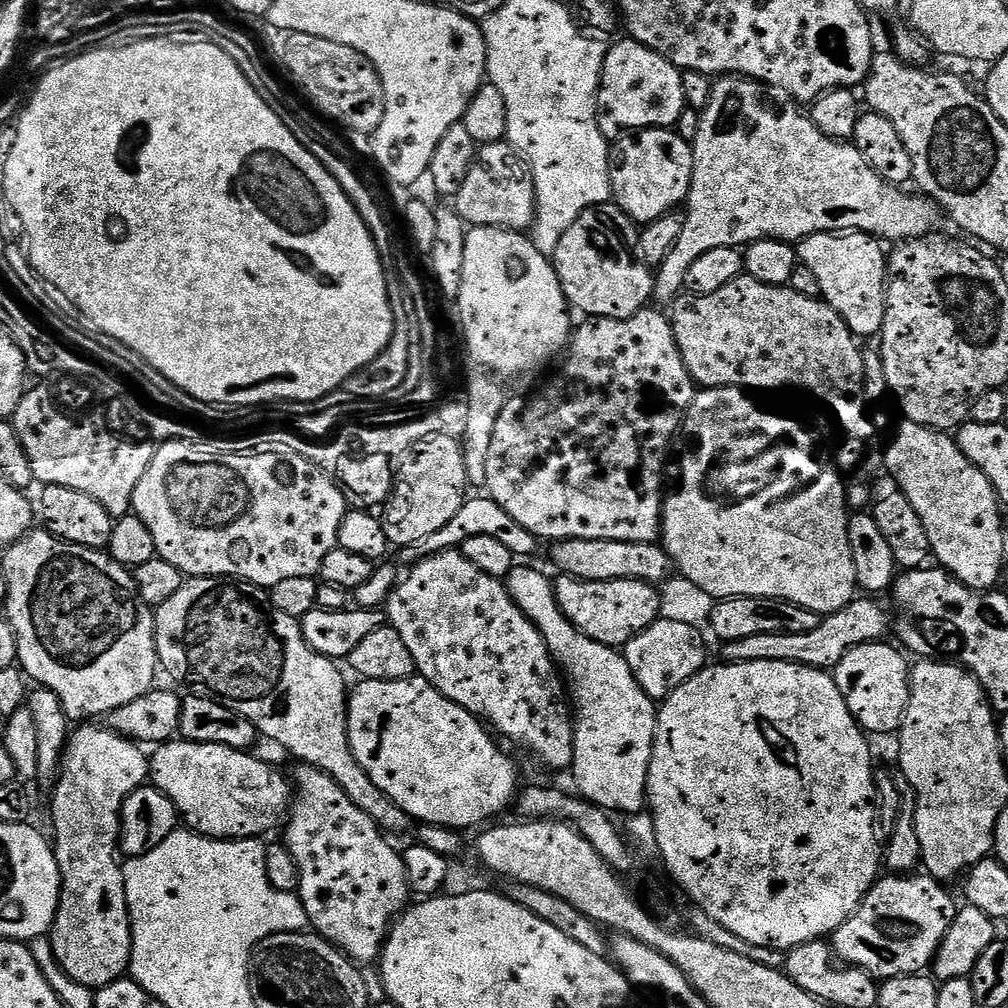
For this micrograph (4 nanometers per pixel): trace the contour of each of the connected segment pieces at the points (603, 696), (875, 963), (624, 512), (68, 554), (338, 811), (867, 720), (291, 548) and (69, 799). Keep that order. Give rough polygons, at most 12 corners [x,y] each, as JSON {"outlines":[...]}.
{"outlines":[[[551,579],[508,593],[566,681],[575,791],[645,811],[657,705],[617,649],[566,619]],[[927,874],[877,879],[830,937],[877,981],[925,971],[958,904]],[[671,319],[575,325],[483,487],[537,541],[660,540],[698,385]],[[107,551],[3,553],[29,681],[69,721],[157,683],[156,617]],[[297,763],[282,843],[311,931],[375,965],[410,904],[404,857]],[[888,642],[834,670],[865,733],[899,733],[910,660]],[[170,438],[134,490],[185,577],[315,577],[350,505],[311,459]],[[107,726],[71,733],[52,796],[52,949],[93,990],[132,963],[120,811],[150,776]]]}

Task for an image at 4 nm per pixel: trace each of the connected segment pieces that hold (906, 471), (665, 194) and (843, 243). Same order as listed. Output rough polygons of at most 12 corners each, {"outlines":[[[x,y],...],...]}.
{"outlines":[[[903,422],[882,460],[935,563],[1004,572],[1002,505],[951,435]],[[672,128],[624,134],[612,200],[637,225],[685,203],[692,146]],[[819,232],[799,263],[853,336],[875,337],[888,262],[867,232]]]}

